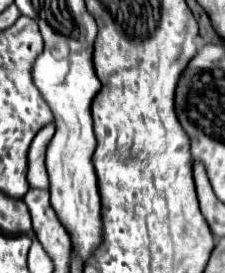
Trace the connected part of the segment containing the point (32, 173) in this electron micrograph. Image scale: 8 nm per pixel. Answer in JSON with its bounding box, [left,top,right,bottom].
[27,123,55,189]

